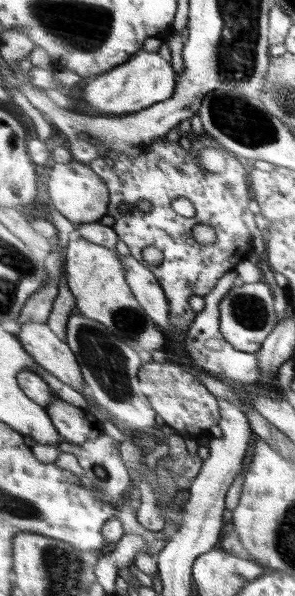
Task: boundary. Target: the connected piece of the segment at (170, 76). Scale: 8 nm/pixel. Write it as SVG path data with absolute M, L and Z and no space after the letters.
M142 49L122 65L96 77L82 91L82 97L76 98L82 99L86 107L100 113L114 113L118 116L136 114L137 111L144 110L154 103L168 99L173 94L176 78L177 73L171 62L162 58L158 52L152 53Z

